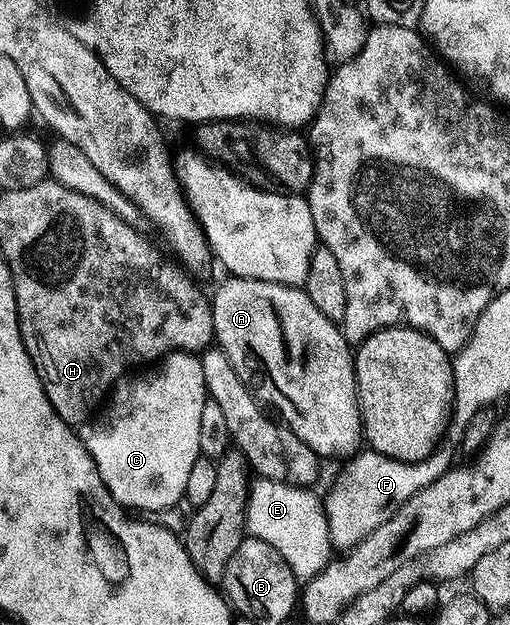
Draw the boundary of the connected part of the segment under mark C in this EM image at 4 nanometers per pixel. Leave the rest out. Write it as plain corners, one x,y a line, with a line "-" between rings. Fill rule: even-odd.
180,351
167,353
152,367
141,372
145,371
138,377
126,375
119,378
100,412
80,426
79,436
107,491
118,505
129,511
146,509
149,513
157,513
160,509
171,508
177,500
180,502
184,498
187,474
195,459
202,456
199,423
203,419
207,394
200,356

